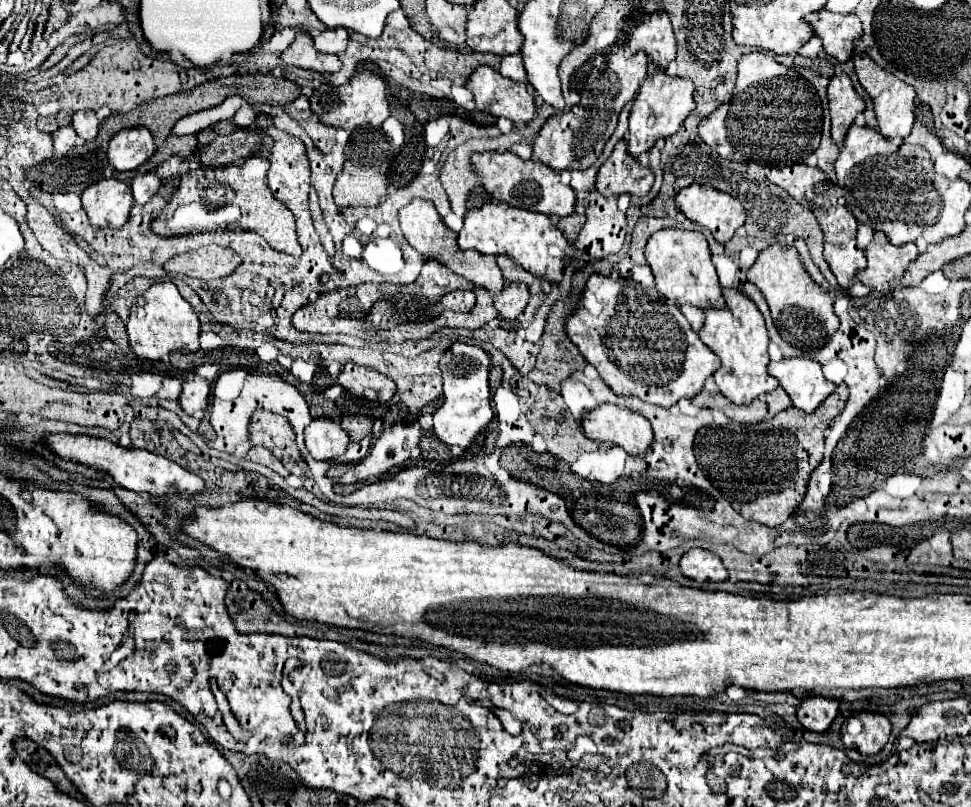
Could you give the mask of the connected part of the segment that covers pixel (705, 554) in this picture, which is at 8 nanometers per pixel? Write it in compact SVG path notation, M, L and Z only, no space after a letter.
M689 549L679 561L679 569L683 577L689 577L697 583L725 581L729 575L721 559L705 549Z

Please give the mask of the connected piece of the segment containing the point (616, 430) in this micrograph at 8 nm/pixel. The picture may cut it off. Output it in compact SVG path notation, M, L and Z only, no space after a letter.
M609 403L599 405L597 409L589 411L583 417L583 431L585 431L585 435L589 439L611 441L611 443L623 447L633 457L643 457L647 453L647 449L651 447L651 443L653 443L651 425L649 425L649 421L643 415L637 415L631 409L621 409L619 405L609 405Z

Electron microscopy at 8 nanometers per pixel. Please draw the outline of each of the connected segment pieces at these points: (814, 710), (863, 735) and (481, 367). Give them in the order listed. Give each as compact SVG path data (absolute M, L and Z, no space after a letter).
M811 695L797 705L797 719L807 731L825 733L839 713L839 701Z
M857 711L853 715L855 719L861 721L861 731L859 733L849 733L847 721L841 727L841 741L847 749L855 749L861 755L877 755L891 733L891 723L885 715L873 713L873 711Z
M467 343L453 345L441 357L445 401L433 413L433 421L435 421L433 431L447 447L457 445L461 449L467 449L471 441L479 435L479 431L493 419L491 393L489 393L489 365L491 365L489 355L481 347L467 345Z

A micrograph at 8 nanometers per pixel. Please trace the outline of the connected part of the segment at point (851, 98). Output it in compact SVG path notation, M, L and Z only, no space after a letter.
M845 73L831 77L827 95L831 111L831 139L837 147L841 147L845 141L845 133L853 125L857 113L865 111L865 101L853 89L853 83Z

